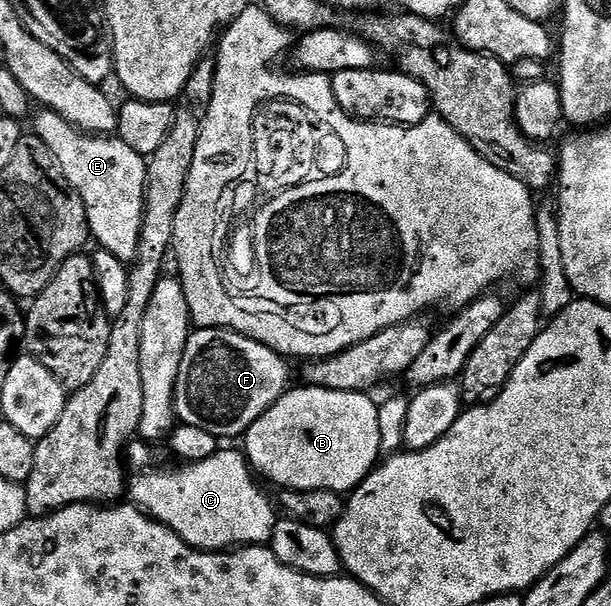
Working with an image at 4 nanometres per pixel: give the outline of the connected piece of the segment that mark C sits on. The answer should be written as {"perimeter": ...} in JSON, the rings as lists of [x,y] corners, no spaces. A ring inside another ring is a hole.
{"perimeter":[[[217,449],[206,461],[181,466],[181,471],[156,471],[136,473],[130,479],[131,502],[144,514],[169,527],[183,543],[198,551],[222,551],[233,545],[268,545],[272,542],[272,530],[278,520],[277,508],[268,501],[256,485],[254,472],[245,456],[236,451]]]}

